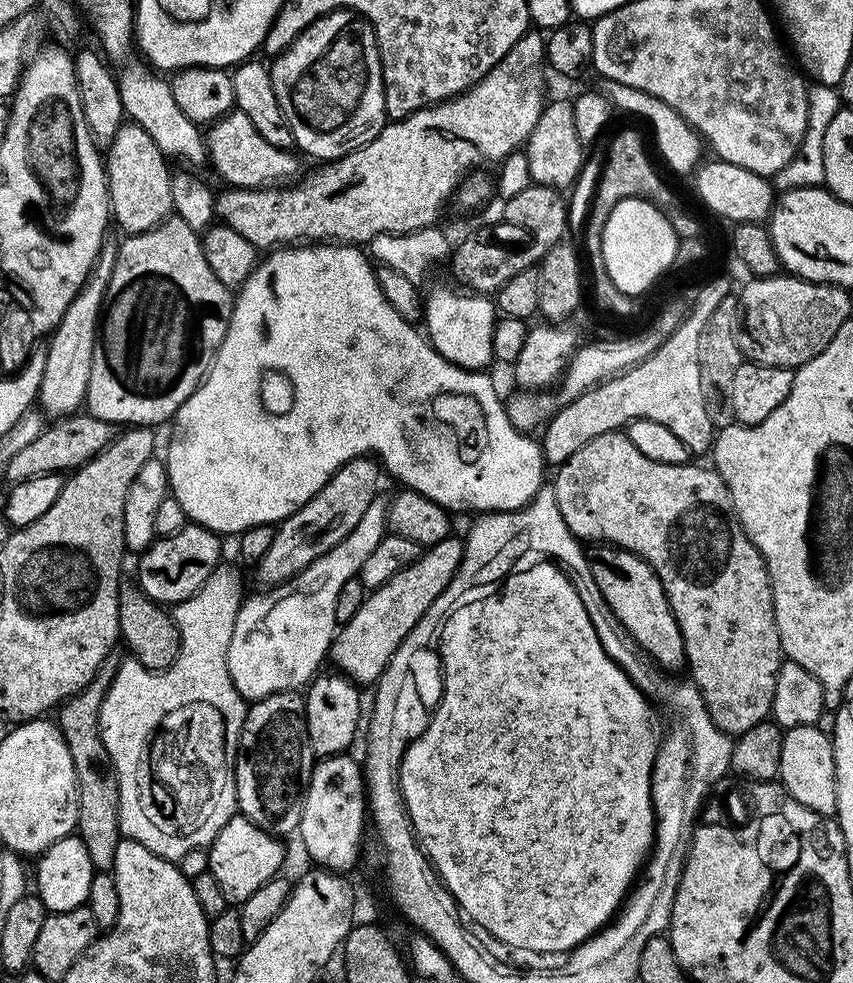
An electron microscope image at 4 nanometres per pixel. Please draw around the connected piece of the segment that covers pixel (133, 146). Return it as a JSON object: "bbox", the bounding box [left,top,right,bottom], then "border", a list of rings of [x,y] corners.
{"bbox":[106,122,173,236],"border":[[[125,122],[120,125],[114,142],[106,150],[106,171],[108,174],[108,202],[110,216],[121,228],[121,233],[138,236],[151,228],[157,228],[173,215],[172,182],[173,173],[168,173],[169,161],[158,150],[154,138],[142,130],[142,126]]]}

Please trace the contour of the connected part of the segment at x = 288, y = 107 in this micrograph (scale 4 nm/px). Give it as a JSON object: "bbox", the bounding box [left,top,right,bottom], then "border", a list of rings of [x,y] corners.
{"bbox":[270,8,386,162],"border":[[[339,8],[314,22],[294,38],[294,42],[285,50],[282,55],[275,57],[271,61],[270,71],[272,73],[272,93],[278,98],[278,106],[282,114],[287,118],[288,125],[292,131],[292,143],[301,153],[305,152],[308,156],[313,156],[316,162],[331,162],[366,146],[366,142],[373,140],[378,133],[384,129],[386,117],[384,115],[384,79],[382,78],[382,66],[380,65],[380,51],[376,45],[376,35],[372,25],[359,16],[357,12],[350,8]]]}

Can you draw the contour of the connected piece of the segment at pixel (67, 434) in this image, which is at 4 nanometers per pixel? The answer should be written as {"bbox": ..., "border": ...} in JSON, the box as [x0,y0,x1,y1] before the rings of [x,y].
{"bbox":[2,414,114,485],"border":[[[87,414],[66,416],[52,422],[49,428],[47,425],[38,434],[38,438],[34,438],[34,442],[27,444],[23,450],[18,450],[18,454],[14,454],[14,458],[10,458],[10,462],[3,465],[2,472],[9,485],[21,484],[35,476],[68,474],[93,460],[113,439],[114,426],[110,422],[102,422]]]}

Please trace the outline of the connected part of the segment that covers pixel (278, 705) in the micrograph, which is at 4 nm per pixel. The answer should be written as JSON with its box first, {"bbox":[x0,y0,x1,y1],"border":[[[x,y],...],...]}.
{"bbox":[236,691,314,838],"border":[[[299,691],[279,692],[255,701],[244,713],[240,746],[236,749],[236,807],[239,815],[271,836],[285,838],[297,831],[302,818],[304,795],[312,777],[314,753],[304,721],[304,696]]]}

